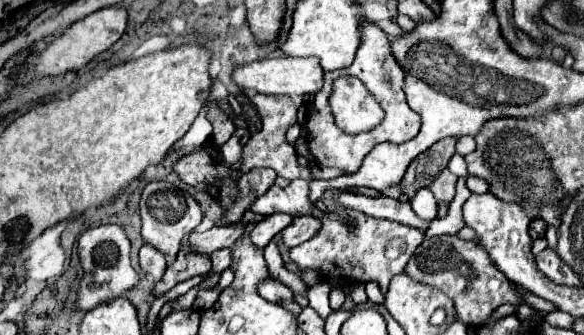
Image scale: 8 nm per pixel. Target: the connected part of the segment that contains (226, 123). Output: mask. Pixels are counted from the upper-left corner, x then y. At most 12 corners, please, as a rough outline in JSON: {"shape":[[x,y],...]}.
{"shape":[[207,103],[207,119],[217,145],[229,141],[235,125],[217,103]]}

